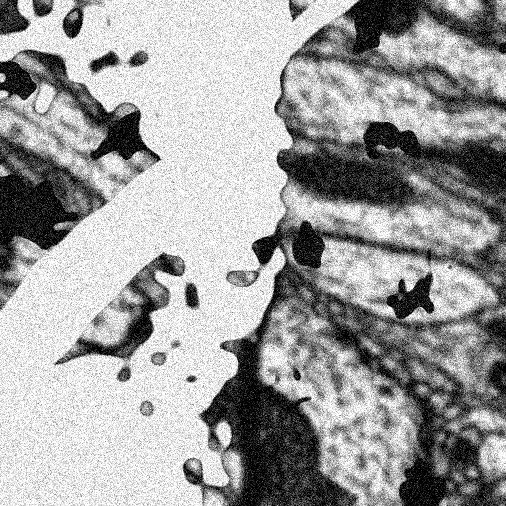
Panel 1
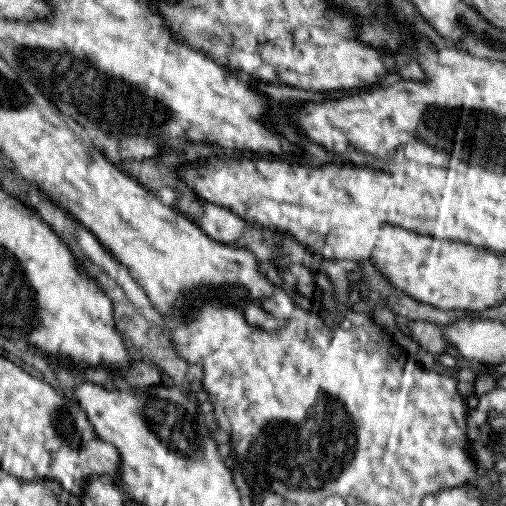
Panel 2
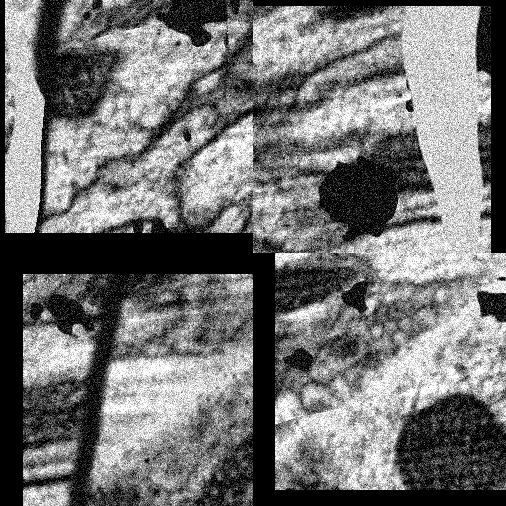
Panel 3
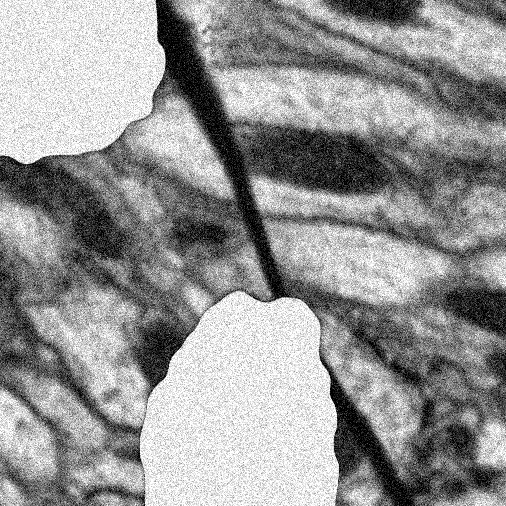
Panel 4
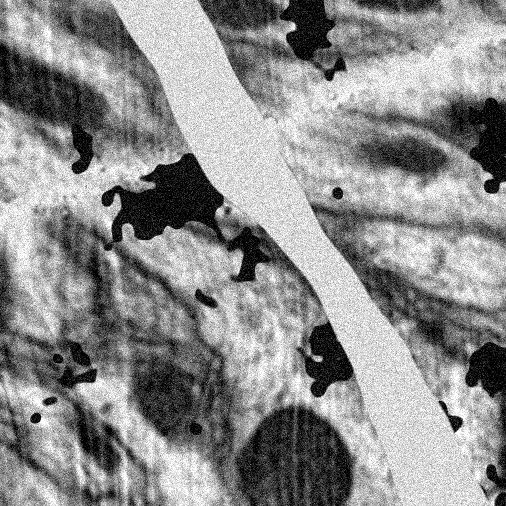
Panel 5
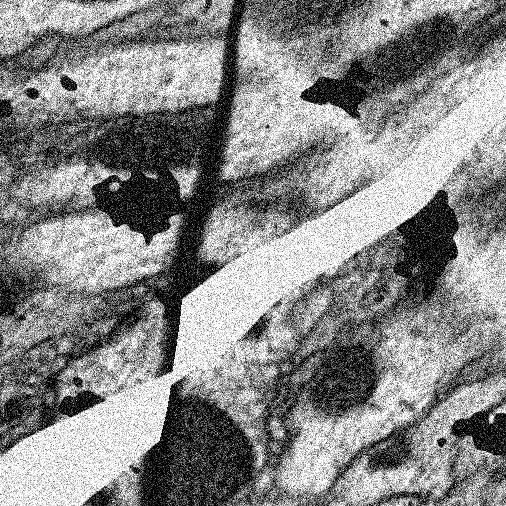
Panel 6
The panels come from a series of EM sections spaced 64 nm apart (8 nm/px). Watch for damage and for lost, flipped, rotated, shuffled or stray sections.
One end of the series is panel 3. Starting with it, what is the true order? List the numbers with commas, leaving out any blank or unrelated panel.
3, 4, 6, 1, 5, 2

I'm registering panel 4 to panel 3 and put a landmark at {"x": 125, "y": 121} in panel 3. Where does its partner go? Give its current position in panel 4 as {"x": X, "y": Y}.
{"x": 122, "y": 390}

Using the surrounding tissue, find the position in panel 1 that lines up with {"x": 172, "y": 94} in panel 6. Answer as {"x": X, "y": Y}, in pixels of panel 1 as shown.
{"x": 305, "y": 115}

